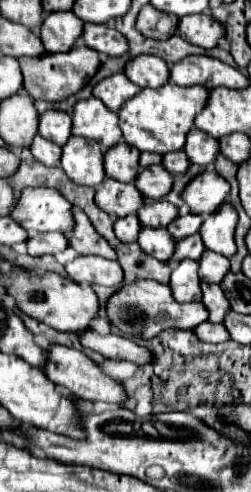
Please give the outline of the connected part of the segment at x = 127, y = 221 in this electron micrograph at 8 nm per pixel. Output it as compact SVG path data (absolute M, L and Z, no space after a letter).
M136 214L126 216L126 218L118 218L114 224L114 232L120 242L136 242L140 228L142 228L142 224L138 222Z

